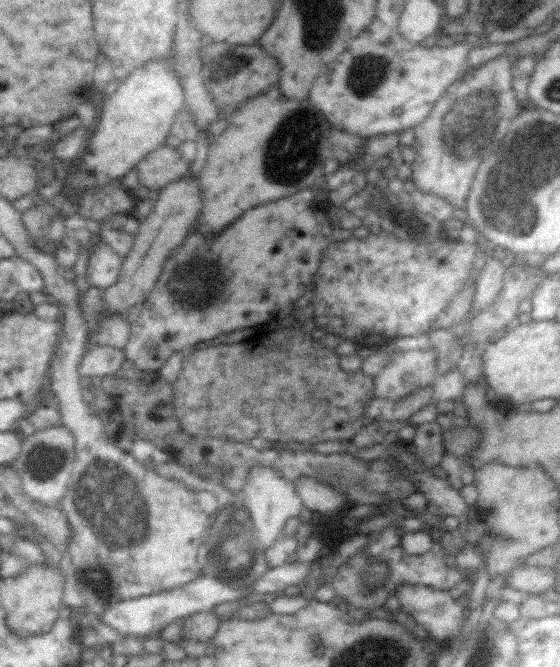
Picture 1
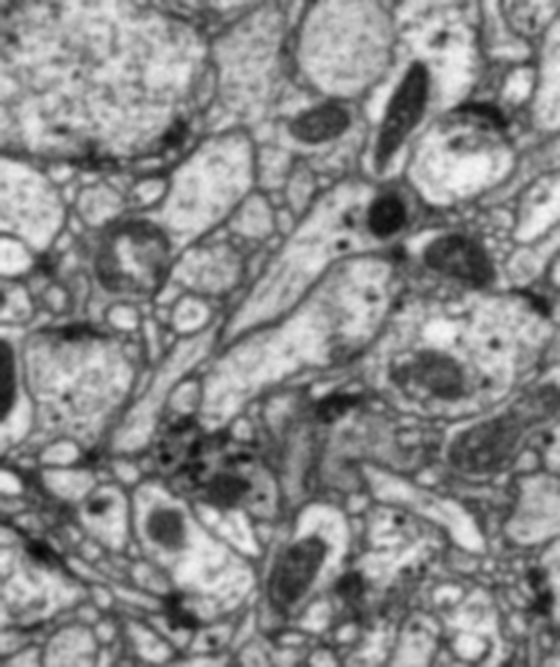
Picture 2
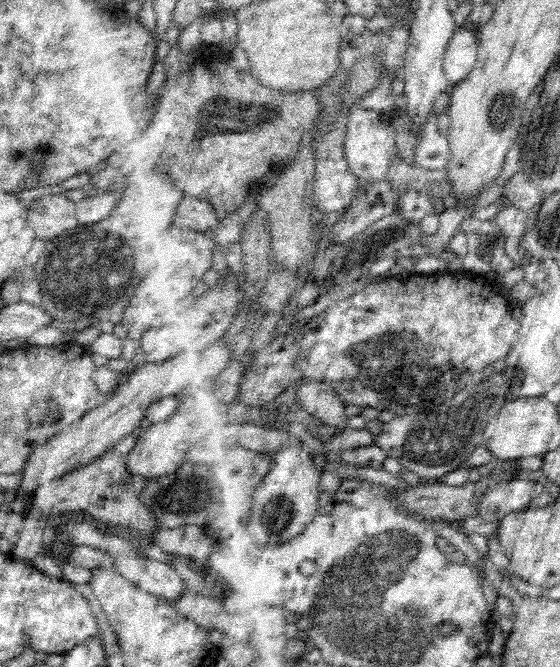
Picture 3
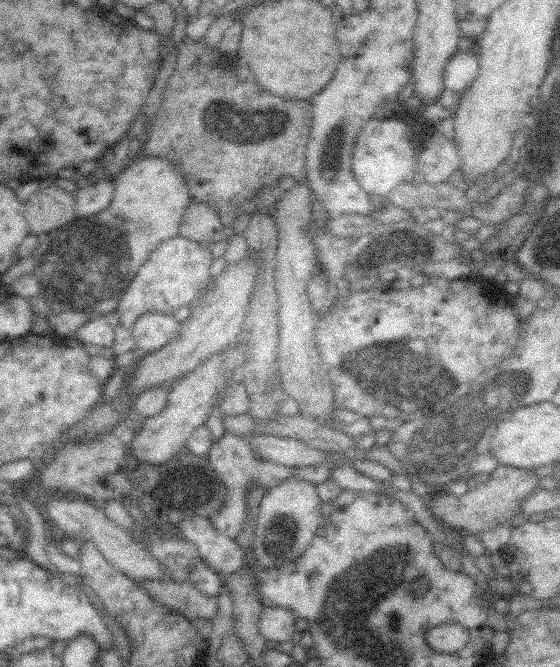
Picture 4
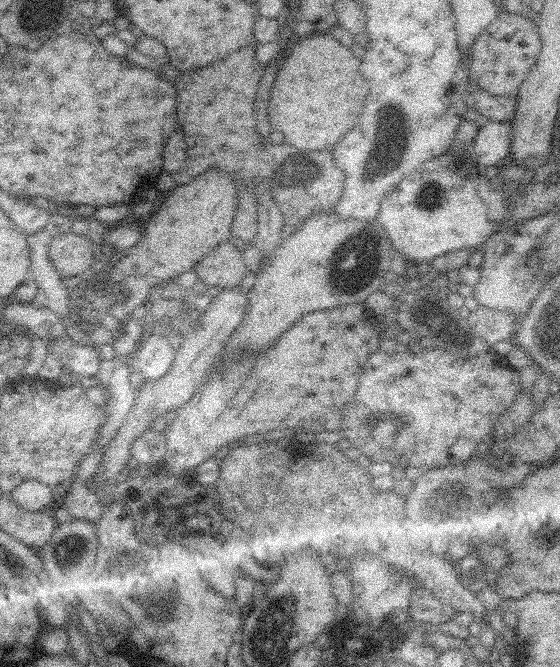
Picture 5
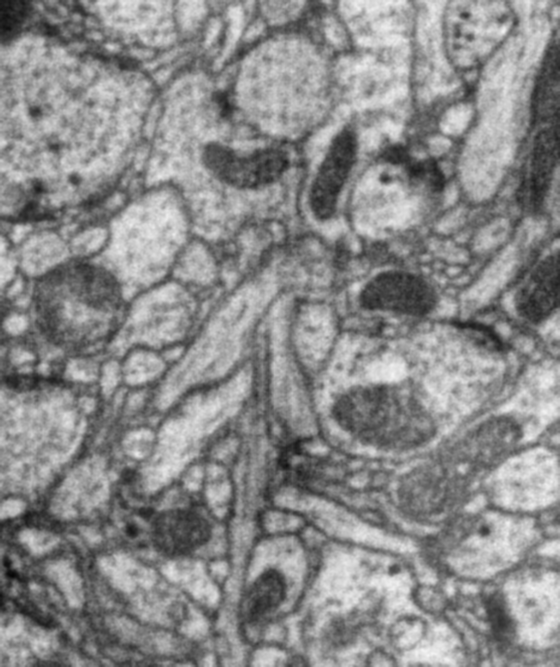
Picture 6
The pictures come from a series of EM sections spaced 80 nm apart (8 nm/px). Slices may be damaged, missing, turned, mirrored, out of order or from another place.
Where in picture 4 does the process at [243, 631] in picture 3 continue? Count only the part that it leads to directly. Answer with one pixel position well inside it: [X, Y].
[182, 598]

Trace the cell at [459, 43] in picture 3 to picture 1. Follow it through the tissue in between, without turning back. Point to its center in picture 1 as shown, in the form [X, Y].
[422, 16]

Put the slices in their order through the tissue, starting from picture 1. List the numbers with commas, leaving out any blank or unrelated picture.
1, 5, 2, 6, 4, 3

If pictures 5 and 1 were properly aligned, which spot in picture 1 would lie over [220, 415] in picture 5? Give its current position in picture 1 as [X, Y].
[177, 318]

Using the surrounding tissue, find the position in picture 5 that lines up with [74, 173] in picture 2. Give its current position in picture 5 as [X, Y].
[45, 220]

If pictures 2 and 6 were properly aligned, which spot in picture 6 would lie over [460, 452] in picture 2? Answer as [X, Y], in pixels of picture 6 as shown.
[413, 490]

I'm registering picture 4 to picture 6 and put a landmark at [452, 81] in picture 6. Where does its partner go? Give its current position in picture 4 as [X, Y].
[457, 36]

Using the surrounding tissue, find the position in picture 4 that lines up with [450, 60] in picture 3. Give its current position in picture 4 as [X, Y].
[453, 69]

